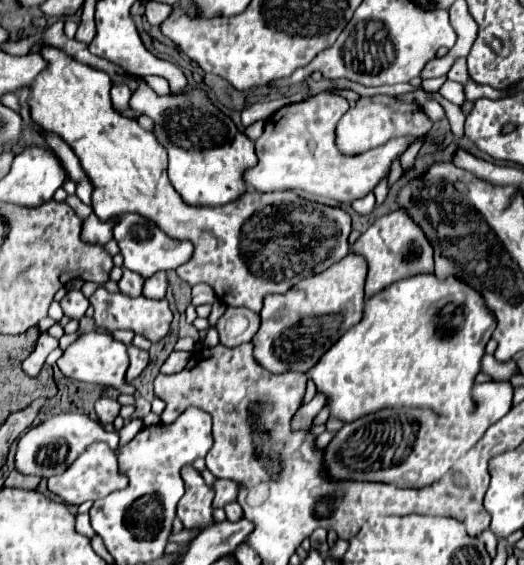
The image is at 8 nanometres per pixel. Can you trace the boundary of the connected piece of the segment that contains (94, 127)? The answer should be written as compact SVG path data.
M44 46L40 50L40 56L46 60L48 68L40 72L40 76L36 76L36 80L30 84L28 106L32 120L44 130L56 132L74 150L82 170L86 172L88 180L94 186L92 208L100 220L108 220L116 214L134 212L144 216L146 220L152 220L170 238L184 238L194 244L192 260L188 260L184 266L176 270L178 276L190 286L204 282L212 286L214 294L226 306L244 306L250 308L252 312L260 312L264 296L284 294L298 282L298 278L320 274L348 254L350 216L340 208L304 200L290 190L268 192L268 194L258 190L248 190L236 202L224 206L216 206L216 208L188 206L186 202L182 202L180 194L174 190L174 186L168 180L164 148L160 148L156 136L144 130L136 120L124 118L114 110L110 102L110 86L112 86L110 76L102 70L96 70L92 66L74 60L72 56L68 56L66 52L54 46Z

